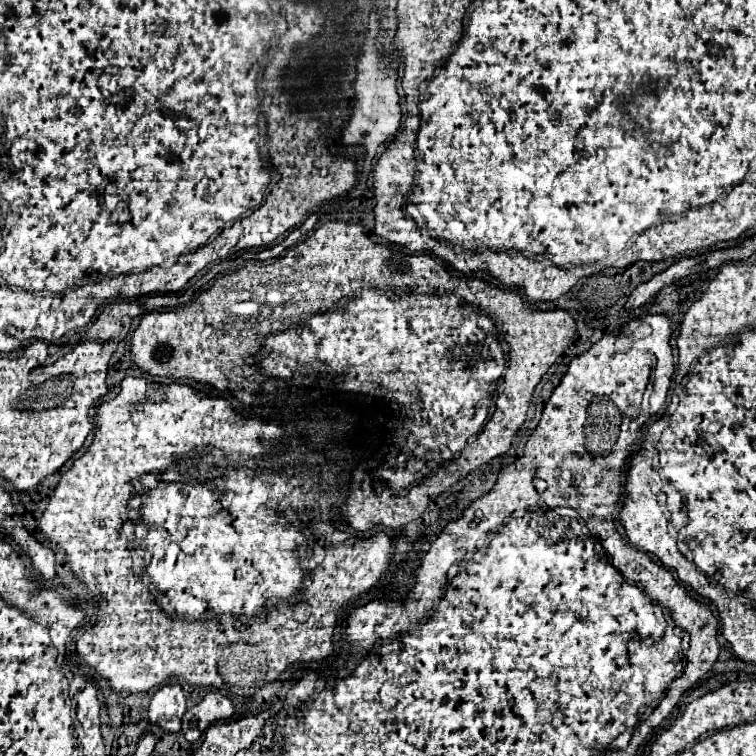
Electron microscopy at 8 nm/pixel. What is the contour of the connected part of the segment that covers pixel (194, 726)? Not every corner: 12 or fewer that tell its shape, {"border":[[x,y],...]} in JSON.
{"border":[[208,692],[186,710],[182,732],[200,740],[214,720],[228,720],[234,704],[220,692]]}

